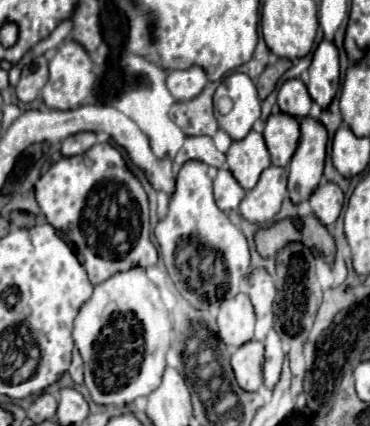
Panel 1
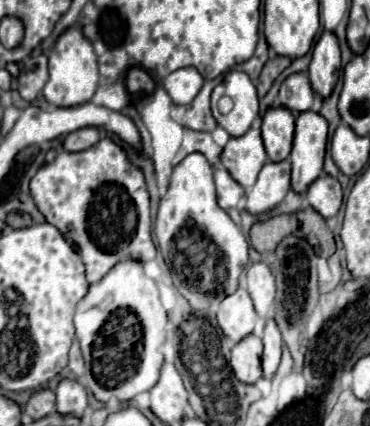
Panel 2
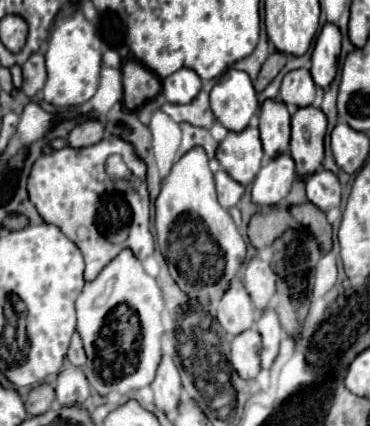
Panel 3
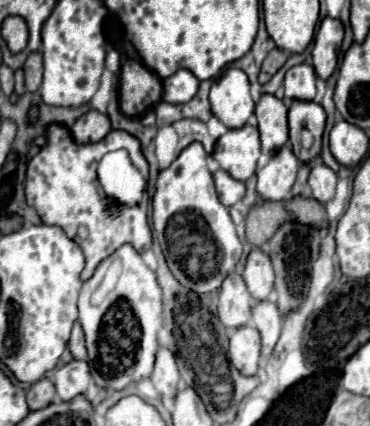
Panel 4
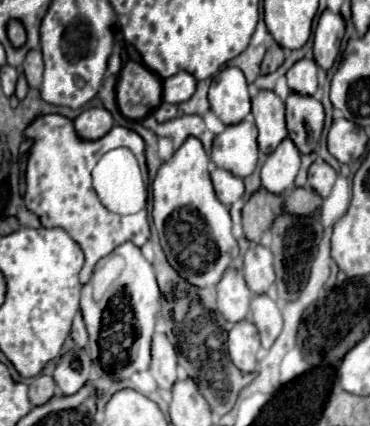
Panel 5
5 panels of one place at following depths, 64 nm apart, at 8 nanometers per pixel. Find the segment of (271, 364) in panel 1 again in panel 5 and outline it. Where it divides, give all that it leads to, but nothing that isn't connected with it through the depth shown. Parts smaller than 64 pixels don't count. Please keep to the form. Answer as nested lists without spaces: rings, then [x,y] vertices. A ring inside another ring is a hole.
[[[268,294],[254,296],[250,308],[252,308],[250,318],[260,332],[262,346],[270,348],[282,330],[282,310],[272,298],[268,298]]]

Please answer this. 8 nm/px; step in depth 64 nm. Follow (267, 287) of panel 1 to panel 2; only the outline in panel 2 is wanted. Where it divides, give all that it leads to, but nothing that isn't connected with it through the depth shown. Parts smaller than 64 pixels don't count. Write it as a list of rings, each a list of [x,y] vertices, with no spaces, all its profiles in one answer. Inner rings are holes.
[[[264,262],[250,264],[246,270],[246,286],[252,296],[254,308],[260,316],[266,316],[268,308],[274,302],[274,276]]]

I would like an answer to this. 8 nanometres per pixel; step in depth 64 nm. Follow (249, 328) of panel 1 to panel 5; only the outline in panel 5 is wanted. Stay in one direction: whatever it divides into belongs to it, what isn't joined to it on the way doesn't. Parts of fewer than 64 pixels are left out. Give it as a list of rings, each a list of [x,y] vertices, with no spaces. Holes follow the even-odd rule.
[[[226,268],[222,280],[216,284],[216,302],[222,316],[232,324],[244,320],[252,296],[254,294],[246,286],[242,270]]]

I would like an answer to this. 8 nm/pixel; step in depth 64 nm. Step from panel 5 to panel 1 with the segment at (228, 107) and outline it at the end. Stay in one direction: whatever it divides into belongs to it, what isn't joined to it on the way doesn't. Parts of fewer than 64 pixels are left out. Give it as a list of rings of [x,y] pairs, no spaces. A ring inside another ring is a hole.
[[[232,72],[216,88],[214,102],[218,102],[218,98],[222,96],[230,96],[234,108],[226,116],[218,114],[218,110],[214,112],[218,126],[228,132],[232,140],[242,140],[252,130],[252,124],[260,118],[260,98],[256,86],[242,72]]]

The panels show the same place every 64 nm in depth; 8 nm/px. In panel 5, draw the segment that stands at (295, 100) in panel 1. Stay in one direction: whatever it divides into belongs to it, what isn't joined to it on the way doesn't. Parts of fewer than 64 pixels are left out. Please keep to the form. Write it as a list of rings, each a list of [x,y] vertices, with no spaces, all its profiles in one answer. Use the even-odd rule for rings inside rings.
[[[302,58],[288,70],[286,78],[290,90],[312,96],[318,88],[318,64],[314,58]]]

